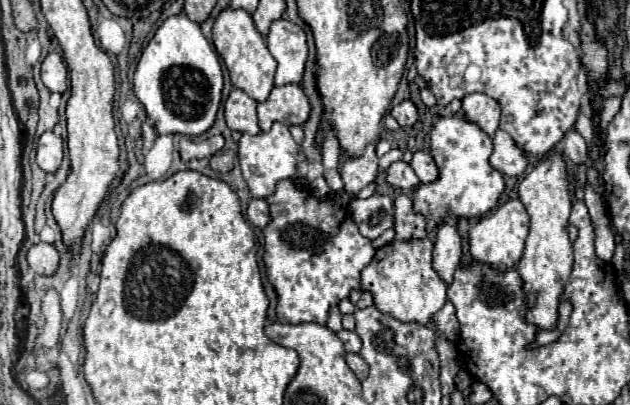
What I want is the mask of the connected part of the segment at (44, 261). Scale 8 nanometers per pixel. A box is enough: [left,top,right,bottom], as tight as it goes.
[27,244,59,276]

